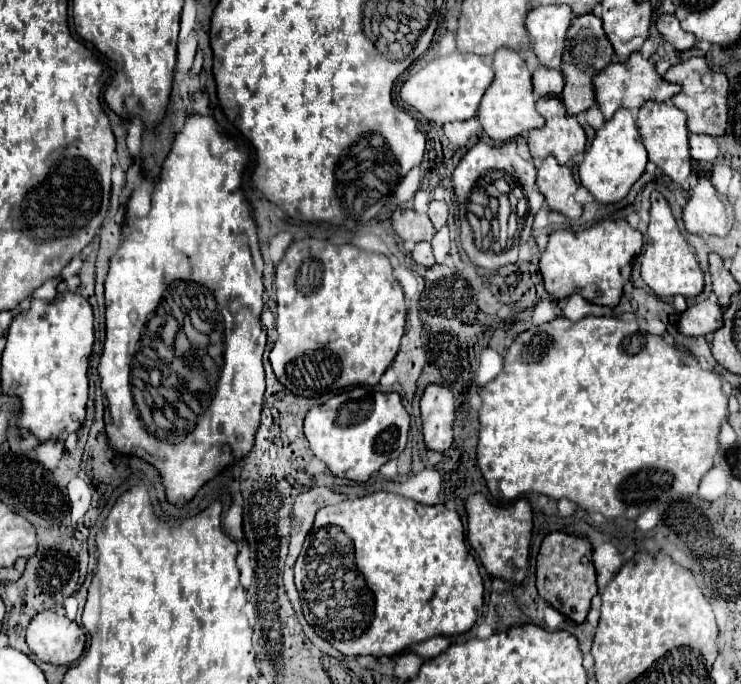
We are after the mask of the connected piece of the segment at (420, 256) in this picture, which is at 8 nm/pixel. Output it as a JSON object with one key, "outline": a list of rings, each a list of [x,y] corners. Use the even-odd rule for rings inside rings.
{"outline":[[[419,242],[415,244],[413,252],[411,252],[411,258],[415,264],[421,264],[421,266],[433,266],[435,264],[435,258],[433,258],[433,252],[431,252],[431,244],[429,242]]]}

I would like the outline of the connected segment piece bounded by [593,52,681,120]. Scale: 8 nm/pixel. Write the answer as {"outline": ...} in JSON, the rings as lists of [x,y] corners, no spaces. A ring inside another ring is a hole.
{"outline":[[[639,52],[631,54],[629,60],[623,64],[623,62],[611,62],[601,74],[595,76],[595,92],[597,92],[597,106],[599,110],[603,112],[605,120],[609,120],[617,108],[629,108],[629,110],[635,110],[635,108],[641,108],[641,104],[645,104],[647,100],[657,100],[657,102],[665,102],[669,98],[673,98],[681,88],[679,84],[671,84],[671,82],[665,82],[655,66],[645,60]]]}

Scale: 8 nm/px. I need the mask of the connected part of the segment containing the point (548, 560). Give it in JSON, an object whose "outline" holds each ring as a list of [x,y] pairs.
{"outline":[[[563,532],[547,534],[537,554],[537,590],[547,604],[557,608],[563,616],[571,618],[573,622],[581,624],[589,612],[591,598],[597,594],[589,540]]]}

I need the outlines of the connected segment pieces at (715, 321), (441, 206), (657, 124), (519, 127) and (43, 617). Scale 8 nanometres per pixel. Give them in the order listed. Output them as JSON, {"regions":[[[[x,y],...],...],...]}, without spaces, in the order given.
{"regions":[[[[705,300],[705,302],[689,306],[681,314],[677,328],[685,336],[705,336],[719,330],[721,324],[723,324],[723,316],[721,316],[719,304]]],[[[433,200],[431,202],[431,210],[429,210],[429,218],[431,218],[435,230],[439,230],[441,226],[445,226],[447,224],[447,204]]],[[[647,102],[639,114],[637,114],[637,130],[641,134],[641,140],[645,144],[645,150],[649,154],[649,160],[667,174],[675,184],[679,184],[683,190],[689,190],[689,174],[691,174],[691,156],[689,156],[689,144],[687,144],[687,126],[685,126],[685,112],[671,104],[657,104]]],[[[501,48],[495,56],[493,56],[493,72],[495,72],[495,80],[493,84],[487,88],[483,100],[481,100],[481,108],[477,110],[477,120],[483,126],[483,132],[495,140],[495,142],[507,142],[513,136],[519,136],[523,132],[529,132],[533,128],[541,128],[545,124],[543,116],[537,114],[535,110],[535,96],[533,96],[533,84],[531,84],[531,72],[527,70],[525,60],[507,48]]],[[[45,610],[29,622],[27,646],[41,662],[65,666],[81,658],[85,650],[85,634],[69,618]]]]}

